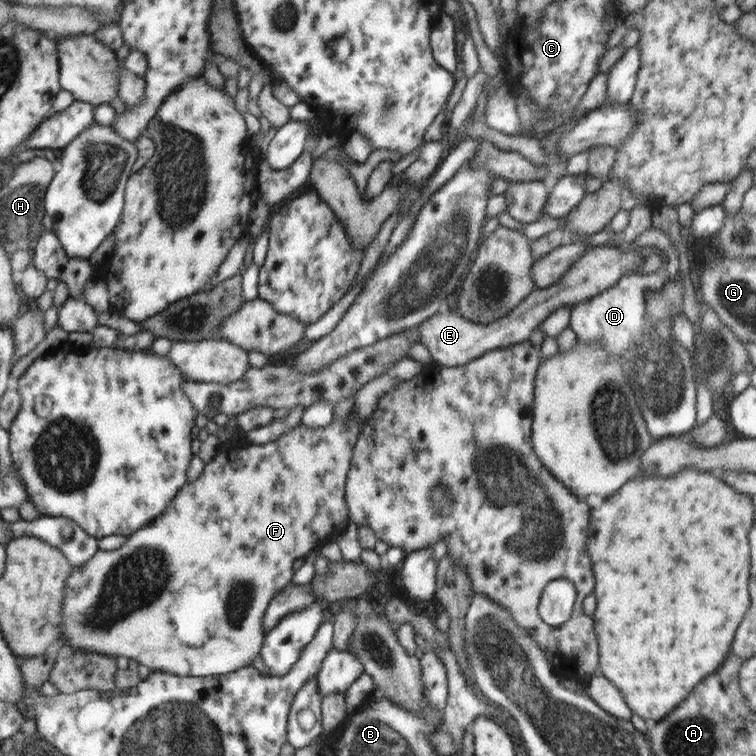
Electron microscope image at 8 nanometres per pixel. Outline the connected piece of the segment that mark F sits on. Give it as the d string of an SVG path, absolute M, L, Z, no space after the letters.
M345 416L343 420L332 420L325 427L307 427L299 423L290 430L283 432L275 441L266 444L250 446L237 452L237 460L229 460L225 452L216 452L215 456L204 464L201 475L194 481L186 483L168 503L164 512L157 514L141 529L131 533L125 543L116 550L100 550L87 563L74 567L73 573L65 585L65 602L61 609L61 634L63 645L73 644L77 650L85 652L97 652L117 658L131 658L138 664L143 664L151 670L169 672L169 674L181 674L185 677L209 676L209 674L227 674L247 665L251 665L251 658L259 652L263 634L261 634L261 619L263 610L267 608L269 600L276 592L279 592L287 582L291 580L291 568L293 560L303 558L309 554L309 550L323 540L325 536L339 530L348 514L343 500L343 482L350 471L350 460L356 437L360 433L360 426L352 416Z

